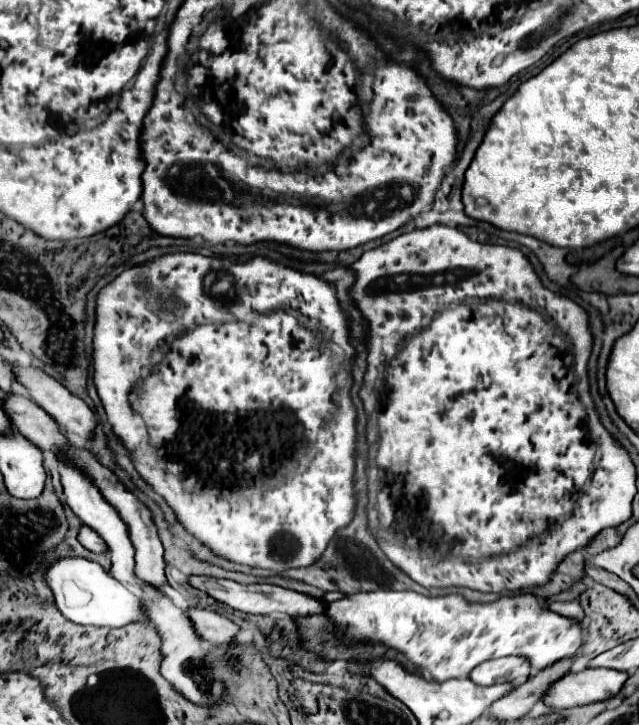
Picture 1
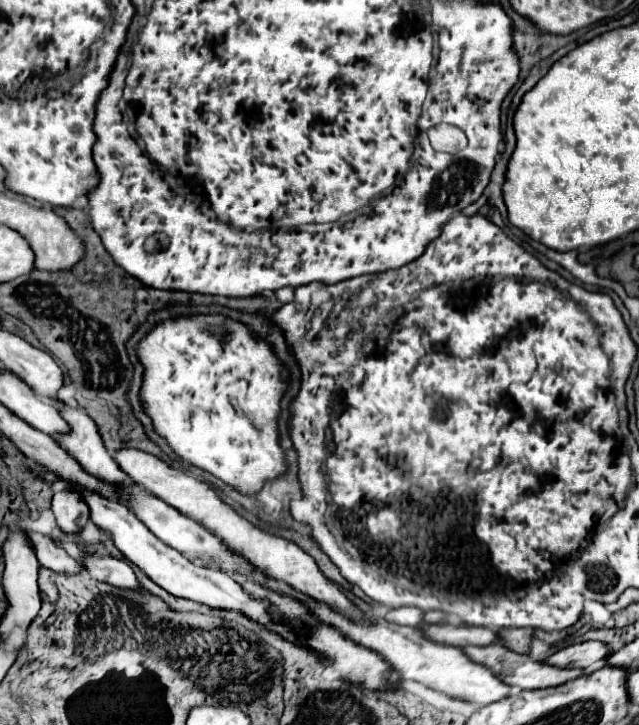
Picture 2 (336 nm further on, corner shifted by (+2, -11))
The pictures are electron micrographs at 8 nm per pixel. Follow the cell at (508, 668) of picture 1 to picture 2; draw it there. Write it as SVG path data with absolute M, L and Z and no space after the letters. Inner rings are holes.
M586 641L586 643L576 643L570 647L560 649L558 653L550 655L546 659L548 665L558 665L564 669L588 669L592 665L598 665L600 661L610 655L610 647L600 641Z

